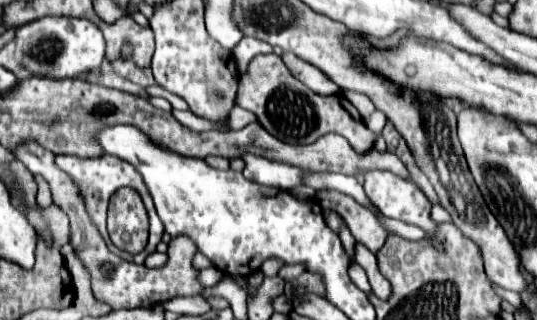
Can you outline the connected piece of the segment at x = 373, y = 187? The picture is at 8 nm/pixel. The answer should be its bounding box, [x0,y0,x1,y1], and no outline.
[363,170,435,232]

